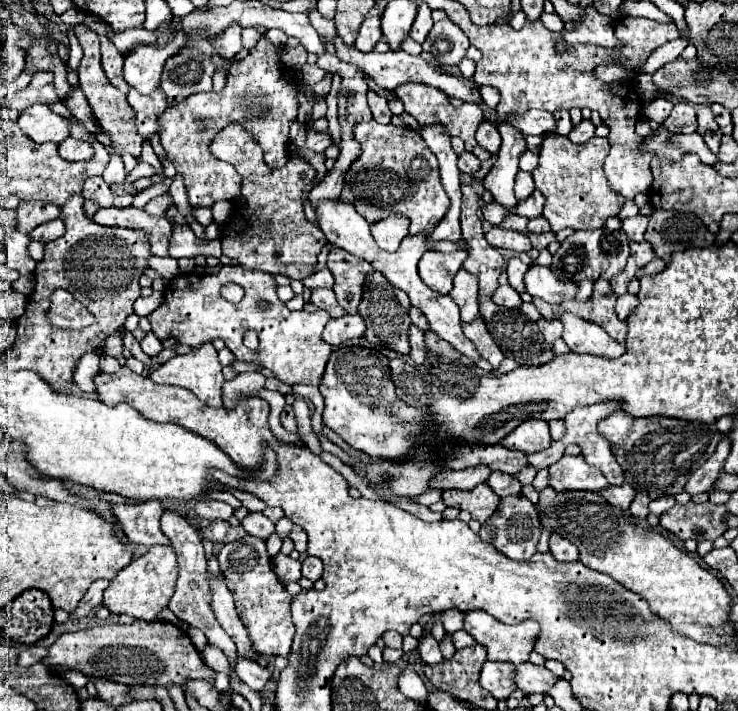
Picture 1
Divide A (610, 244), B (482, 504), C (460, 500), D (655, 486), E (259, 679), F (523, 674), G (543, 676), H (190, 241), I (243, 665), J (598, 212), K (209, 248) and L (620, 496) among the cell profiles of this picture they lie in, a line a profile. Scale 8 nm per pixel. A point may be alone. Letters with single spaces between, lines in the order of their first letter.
A
B C
D
E I
F G
H K
J
L

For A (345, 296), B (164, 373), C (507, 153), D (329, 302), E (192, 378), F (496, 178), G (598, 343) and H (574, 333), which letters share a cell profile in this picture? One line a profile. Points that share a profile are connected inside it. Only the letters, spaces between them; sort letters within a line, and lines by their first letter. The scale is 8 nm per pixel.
A
B E
C F
D
G H

